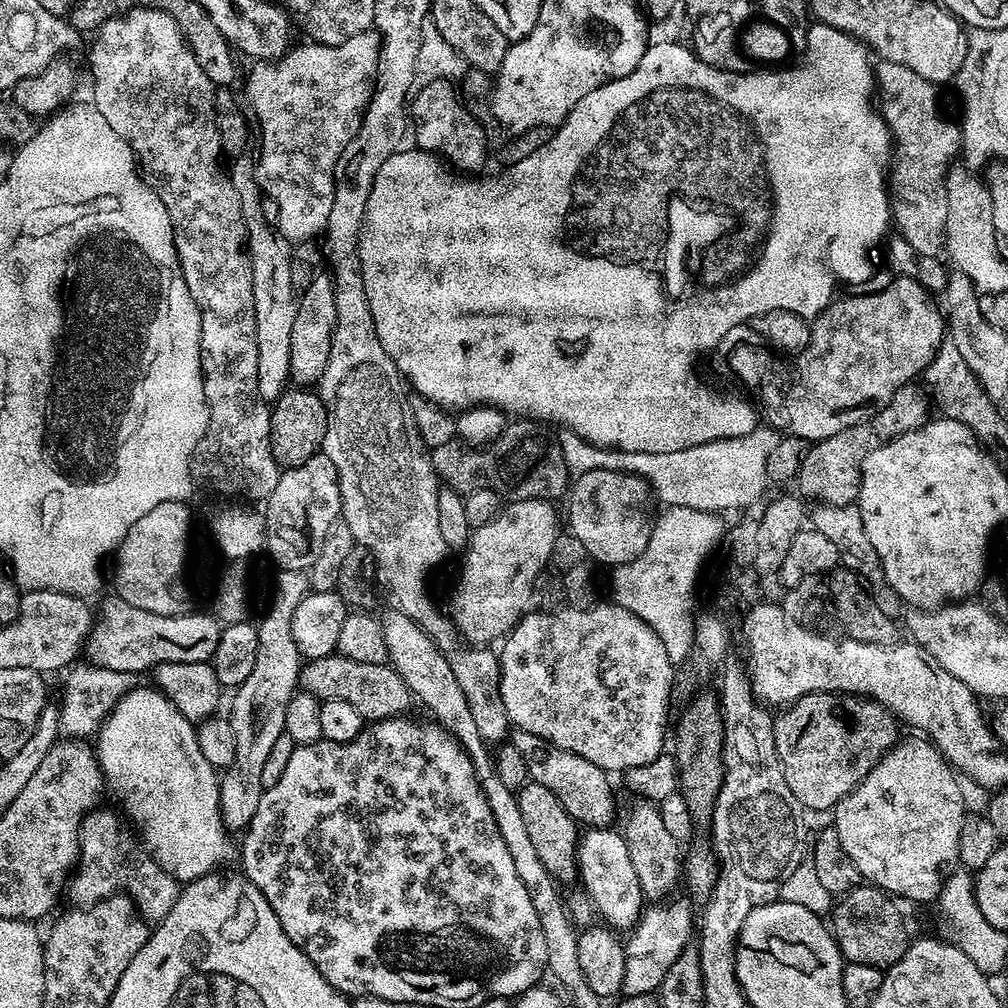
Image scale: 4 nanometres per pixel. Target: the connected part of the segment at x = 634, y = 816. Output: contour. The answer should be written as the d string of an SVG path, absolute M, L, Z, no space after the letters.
M638 802L624 820L622 835L626 850L630 850L630 863L638 874L638 886L642 886L645 901L660 902L671 897L682 878L682 844L666 830L659 807L652 802Z

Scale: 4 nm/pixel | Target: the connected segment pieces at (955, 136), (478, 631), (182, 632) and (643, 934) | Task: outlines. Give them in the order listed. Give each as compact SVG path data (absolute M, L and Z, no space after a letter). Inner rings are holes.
M885 63L883 65L884 69L879 69L878 72L878 96L879 96L879 110L881 116L884 117L885 122L888 123L888 131L892 133L893 141L903 145L901 149L901 161L896 167L896 193L891 194L890 199L892 201L892 210L894 215L894 228L899 236L906 238L908 242L914 249L918 250L920 254L940 256L941 253L945 251L945 236L947 234L946 222L947 222L947 200L946 200L946 184L947 184L947 174L949 169L952 168L956 155L961 155L962 152L962 137L960 135L960 125L955 119L952 120L947 116L946 113L940 109L940 96L938 93L937 85L926 82L926 78L922 78L922 74L914 74L914 70L909 70L906 66L901 64L890 64Z
M546 500L511 501L493 520L471 533L472 538L464 554L460 572L450 596L450 610L448 609L452 623L455 624L459 635L467 639L465 640L467 643L486 646L492 642L490 640L503 639L533 607L534 589L541 579L540 572L544 567L549 567L554 542L560 533L554 508L555 505Z
M111 598L98 608L98 626L88 633L86 656L92 664L110 670L139 674L153 670L162 663L202 663L211 661L218 646L220 628L215 623L204 624L197 614L163 616L138 610L130 602Z
M672 898L663 906L648 906L640 913L640 920L636 927L631 929L629 940L624 945L626 960L626 974L624 975L623 995L655 993L660 987L662 978L666 978L666 970L674 966L678 954L689 947L694 936L694 904L691 899L676 900ZM668 904L668 905L667 905ZM664 907L665 908L660 908Z

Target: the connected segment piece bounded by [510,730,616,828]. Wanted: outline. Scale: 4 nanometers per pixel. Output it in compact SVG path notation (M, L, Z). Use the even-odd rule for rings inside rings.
M516 730L511 733L510 743L515 755L524 759L527 779L546 786L546 790L550 790L550 794L554 794L554 798L566 806L573 820L588 828L606 828L613 823L616 800L612 797L612 784L608 781L611 779L598 766L594 766L594 762L586 762L582 754L562 750L550 741L538 738L538 734Z

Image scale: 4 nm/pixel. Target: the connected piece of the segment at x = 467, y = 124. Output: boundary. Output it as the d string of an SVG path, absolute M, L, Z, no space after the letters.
M453 81L431 82L416 90L410 100L410 120L414 125L415 147L419 151L431 152L464 174L475 173L472 172L475 168L483 166L490 141L484 134L484 126L465 108L465 102Z

